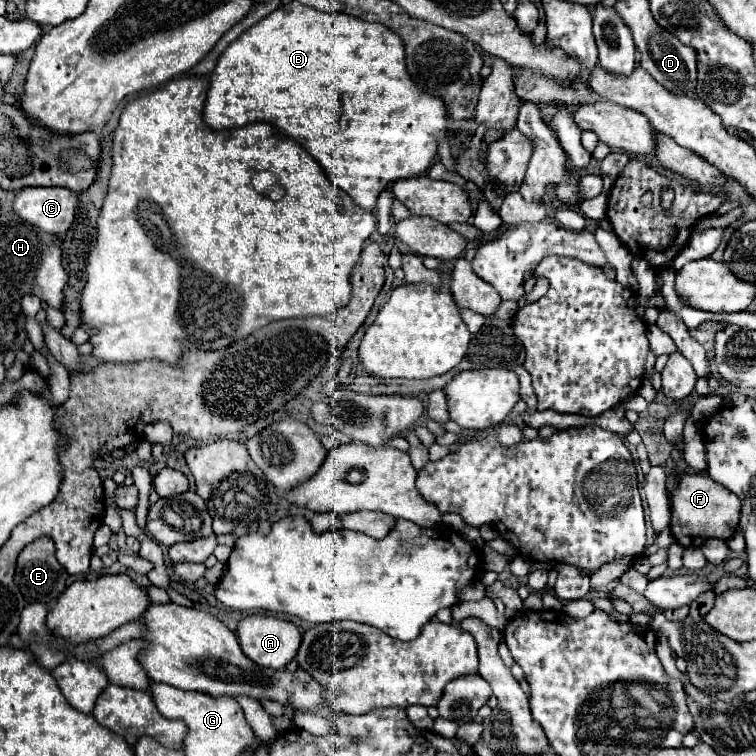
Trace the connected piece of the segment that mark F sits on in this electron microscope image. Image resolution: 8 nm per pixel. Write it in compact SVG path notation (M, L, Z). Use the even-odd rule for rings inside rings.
M683 474L677 490L671 496L671 530L675 540L681 546L701 546L709 538L729 540L739 526L741 500L727 490L723 484L717 484L707 474Z

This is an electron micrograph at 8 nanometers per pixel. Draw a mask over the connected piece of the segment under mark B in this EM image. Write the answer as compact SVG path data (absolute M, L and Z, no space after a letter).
M289 2L287 6L277 8L275 12L261 18L257 24L253 24L249 30L245 30L235 42L231 42L223 50L223 54L217 60L215 70L209 74L209 90L207 90L205 110L203 110L203 122L211 130L241 128L241 126L247 126L253 122L267 122L267 124L275 126L279 132L283 132L291 140L299 142L311 156L315 156L315 160L327 172L329 180L335 186L339 186L341 190L345 190L353 198L353 202L367 212L371 212L375 208L379 192L383 188L387 188L391 182L401 180L401 178L421 176L429 168L429 164L433 162L433 158L437 154L437 140L447 132L447 126L449 126L447 124L447 112L445 112L441 98L429 96L429 94L417 90L417 86L409 80L409 74L405 72L403 42L397 34L387 30L383 24L371 24L371 22L353 18L349 14L343 14L343 12L337 12L337 14L319 12L315 8L303 6L301 2Z

